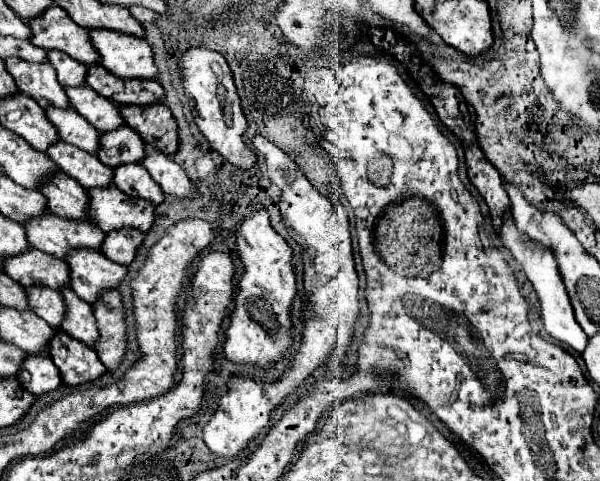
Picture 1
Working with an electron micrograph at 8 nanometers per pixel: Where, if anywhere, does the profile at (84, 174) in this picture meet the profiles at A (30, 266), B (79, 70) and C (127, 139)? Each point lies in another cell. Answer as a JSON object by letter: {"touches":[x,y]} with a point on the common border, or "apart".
{"A":"apart","B":"apart","C":{"touches":[103,162]}}

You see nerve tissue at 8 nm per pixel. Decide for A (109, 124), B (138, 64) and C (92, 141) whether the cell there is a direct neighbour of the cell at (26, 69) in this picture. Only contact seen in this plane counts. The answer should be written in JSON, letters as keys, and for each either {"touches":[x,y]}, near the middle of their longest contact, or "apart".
{"A":{"touches":[68,97]},"B":"apart","C":{"touches":[58,107]}}

